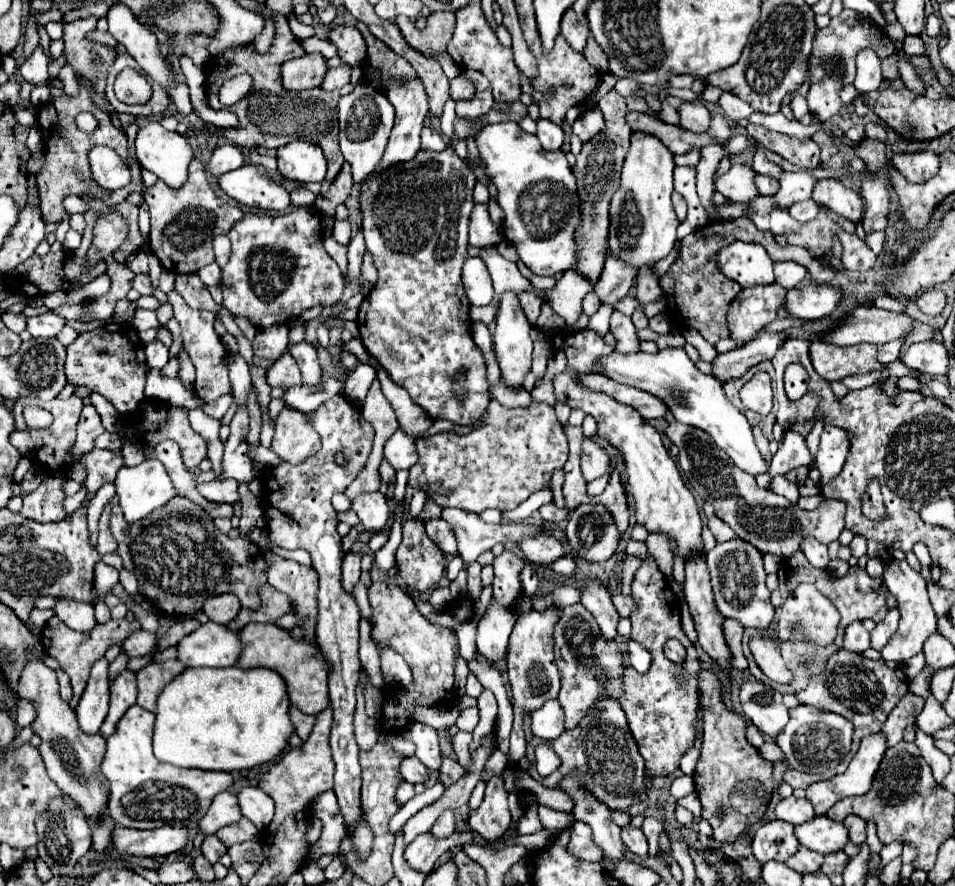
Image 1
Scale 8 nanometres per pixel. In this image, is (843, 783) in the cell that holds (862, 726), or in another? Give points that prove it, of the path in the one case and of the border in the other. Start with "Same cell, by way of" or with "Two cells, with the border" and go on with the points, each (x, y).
Two cells, with the border (835, 774), (843, 774), (848, 769), (854, 754), (858, 751), (860, 742), (868, 734), (881, 731)

